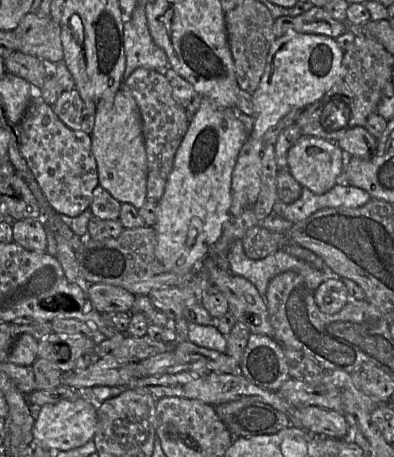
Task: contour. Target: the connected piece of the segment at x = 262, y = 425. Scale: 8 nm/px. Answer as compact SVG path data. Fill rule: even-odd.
M229 401L216 405L215 410L232 436L236 437L274 434L291 426L285 413L259 401Z

